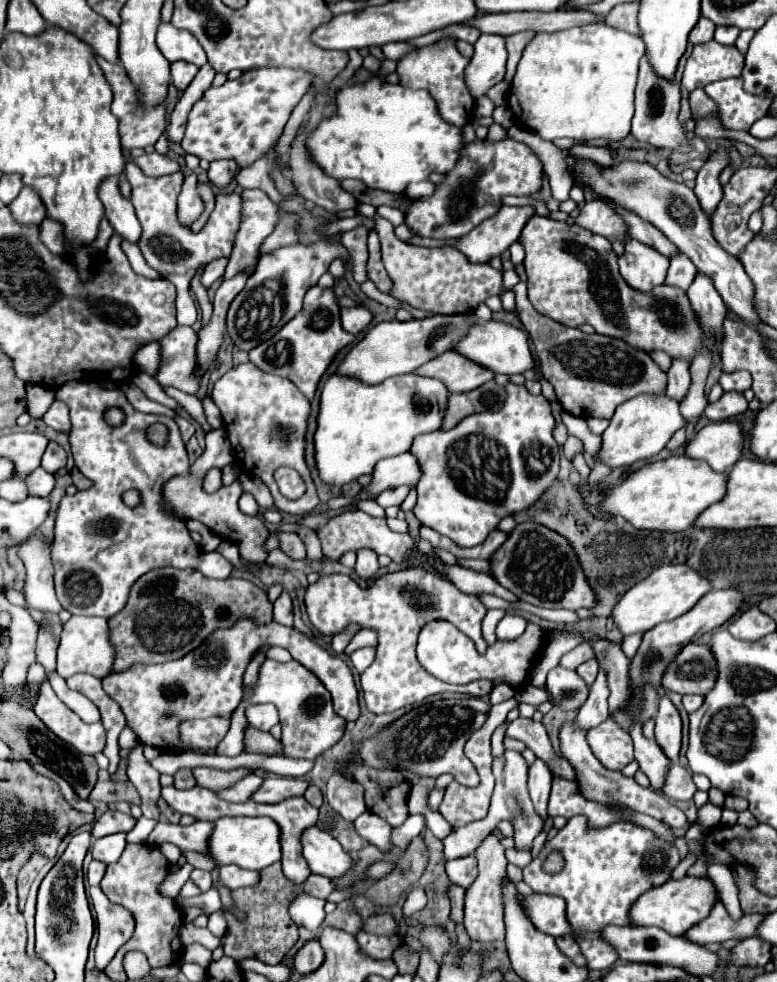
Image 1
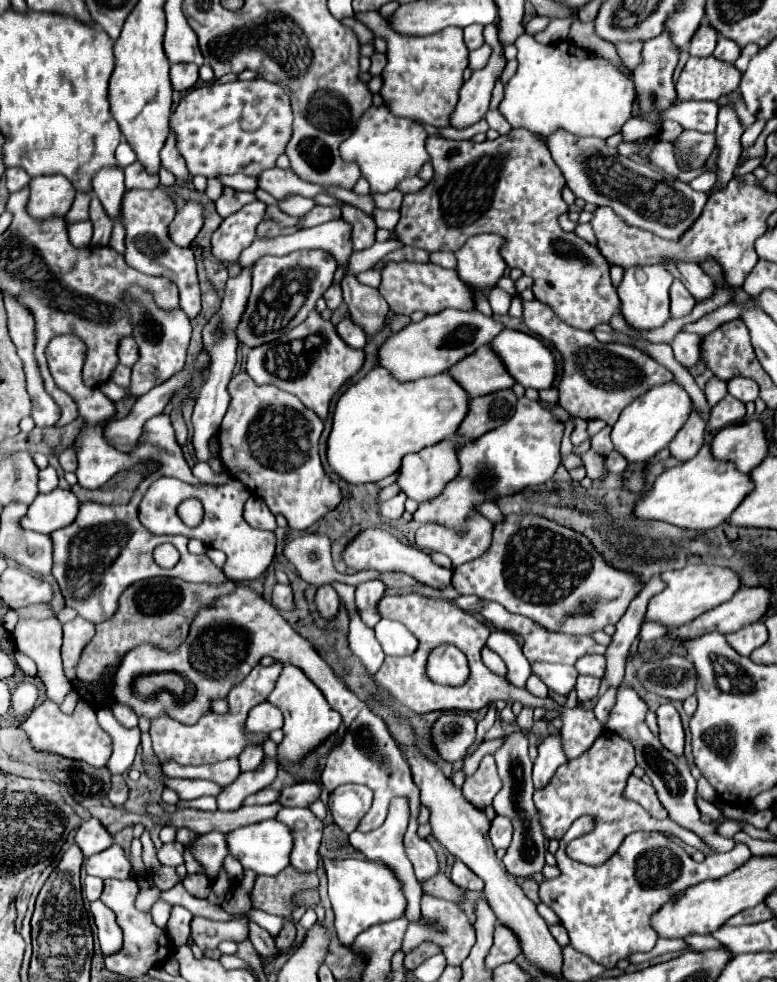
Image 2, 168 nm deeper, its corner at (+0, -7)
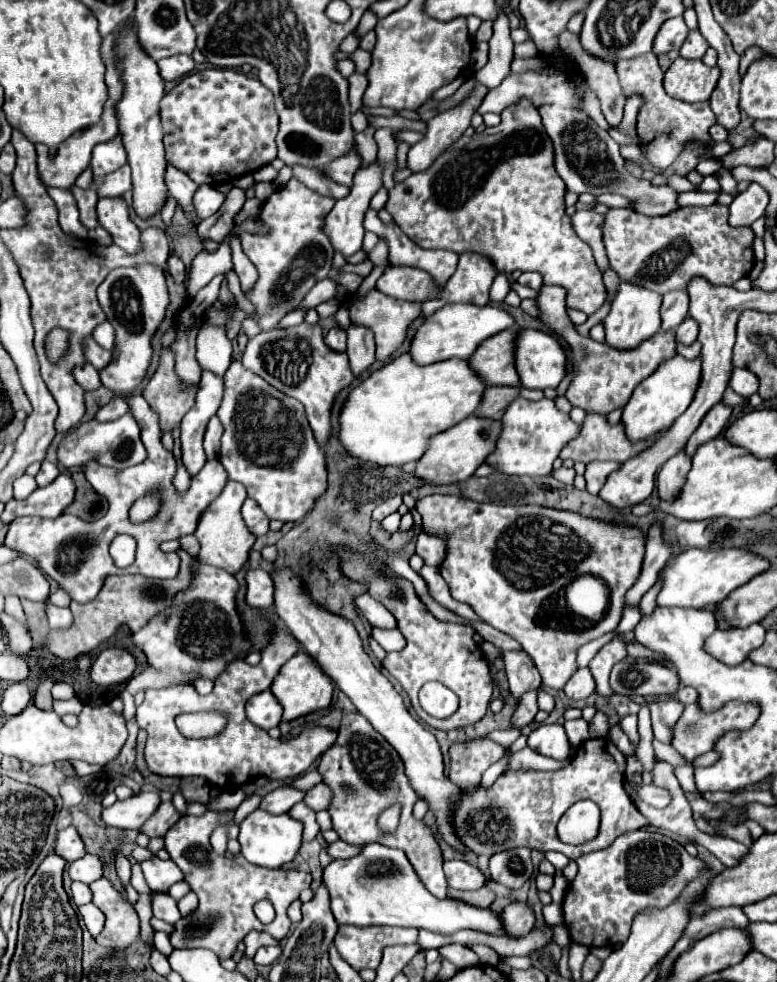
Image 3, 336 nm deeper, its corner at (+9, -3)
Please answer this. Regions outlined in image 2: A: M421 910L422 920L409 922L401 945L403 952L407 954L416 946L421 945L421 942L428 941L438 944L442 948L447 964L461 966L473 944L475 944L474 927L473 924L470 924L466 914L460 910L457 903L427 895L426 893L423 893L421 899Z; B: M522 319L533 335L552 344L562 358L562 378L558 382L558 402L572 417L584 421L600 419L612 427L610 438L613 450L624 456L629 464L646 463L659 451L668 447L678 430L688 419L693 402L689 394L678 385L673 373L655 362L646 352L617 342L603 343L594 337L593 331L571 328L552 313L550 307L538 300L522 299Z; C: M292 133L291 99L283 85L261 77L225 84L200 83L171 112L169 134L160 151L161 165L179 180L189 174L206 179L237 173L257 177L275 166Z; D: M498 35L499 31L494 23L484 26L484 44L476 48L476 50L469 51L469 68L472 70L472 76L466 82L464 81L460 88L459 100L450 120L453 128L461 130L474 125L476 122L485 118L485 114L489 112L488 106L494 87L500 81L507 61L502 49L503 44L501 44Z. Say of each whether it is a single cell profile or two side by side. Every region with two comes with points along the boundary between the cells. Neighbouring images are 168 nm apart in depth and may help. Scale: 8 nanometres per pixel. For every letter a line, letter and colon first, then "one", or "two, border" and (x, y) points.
A: one
B: two, border (673, 379), (666, 383), (659, 383), (634, 399), (619, 414), (611, 426)
C: two, border (169, 129), (175, 135), (177, 150), (189, 173)
D: two, border (484, 43), (490, 49), (488, 58), (481, 67), (475, 68), (472, 71)

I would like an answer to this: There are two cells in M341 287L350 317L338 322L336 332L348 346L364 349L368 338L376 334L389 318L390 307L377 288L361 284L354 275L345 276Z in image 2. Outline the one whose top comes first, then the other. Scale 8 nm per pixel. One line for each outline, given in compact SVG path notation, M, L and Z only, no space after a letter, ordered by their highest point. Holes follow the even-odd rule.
M347 275L342 279L341 287L343 290L343 302L348 305L350 317L355 324L362 325L365 328L367 337L376 334L384 325L385 319L389 318L390 307L380 295L377 288L365 286L356 279L354 275Z
M352 317L340 320L336 326L336 332L352 348L364 349L364 345L368 341L365 328L362 328L362 325L355 324Z

